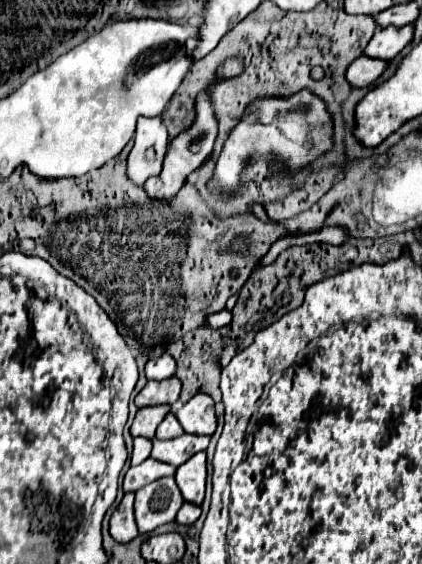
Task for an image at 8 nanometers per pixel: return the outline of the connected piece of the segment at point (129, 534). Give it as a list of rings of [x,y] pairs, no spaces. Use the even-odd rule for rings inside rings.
[[[125,493],[119,507],[113,511],[109,533],[119,543],[129,543],[139,535],[133,517],[133,493]]]

